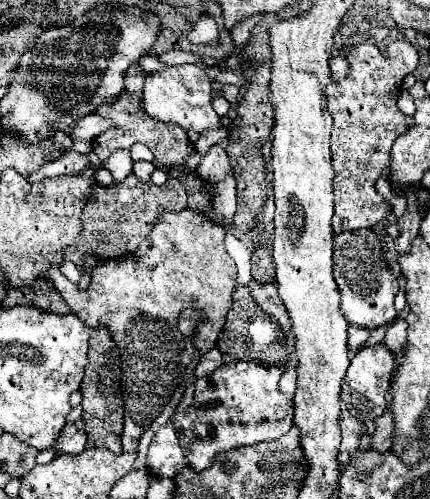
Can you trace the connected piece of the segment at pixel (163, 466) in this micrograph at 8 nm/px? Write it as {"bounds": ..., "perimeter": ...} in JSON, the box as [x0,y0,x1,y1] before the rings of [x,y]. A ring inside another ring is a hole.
{"bounds":[147,420,187,478],"perimeter":[[[169,420],[163,428],[157,430],[149,444],[147,454],[147,468],[153,476],[173,478],[187,466],[187,460],[181,454],[181,446],[177,440],[177,432],[173,420]]]}

